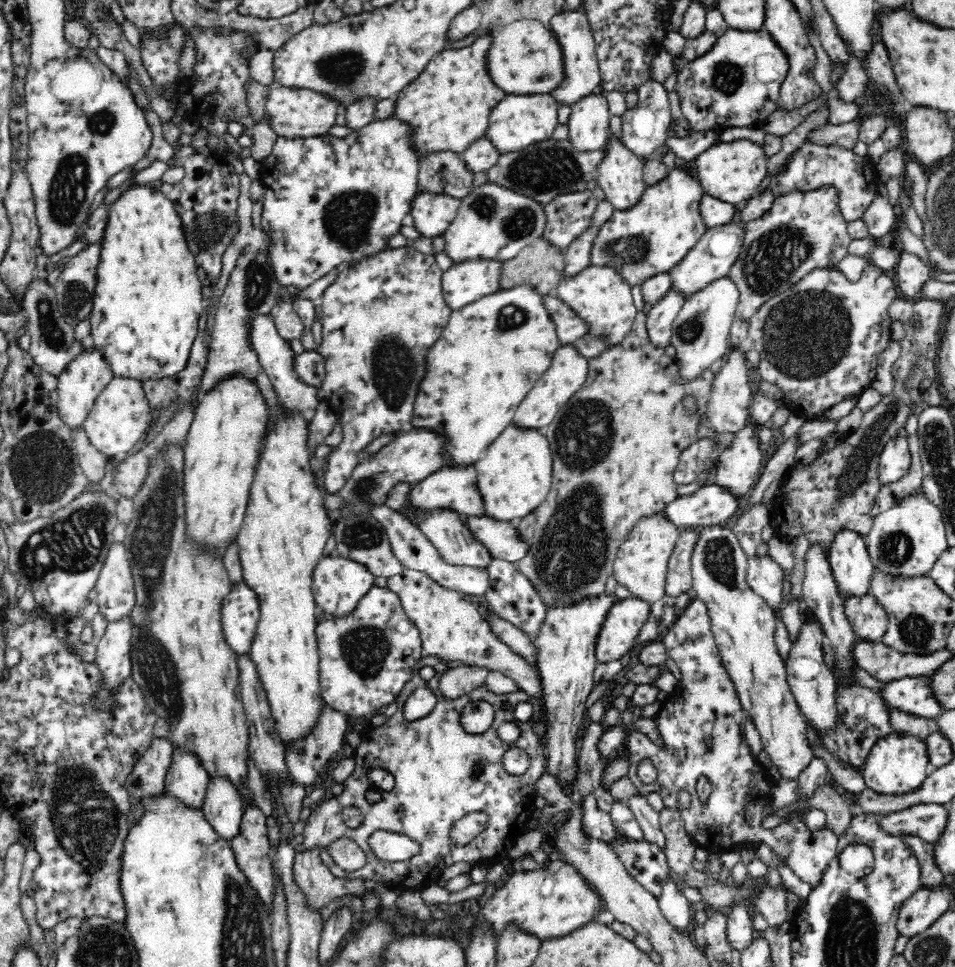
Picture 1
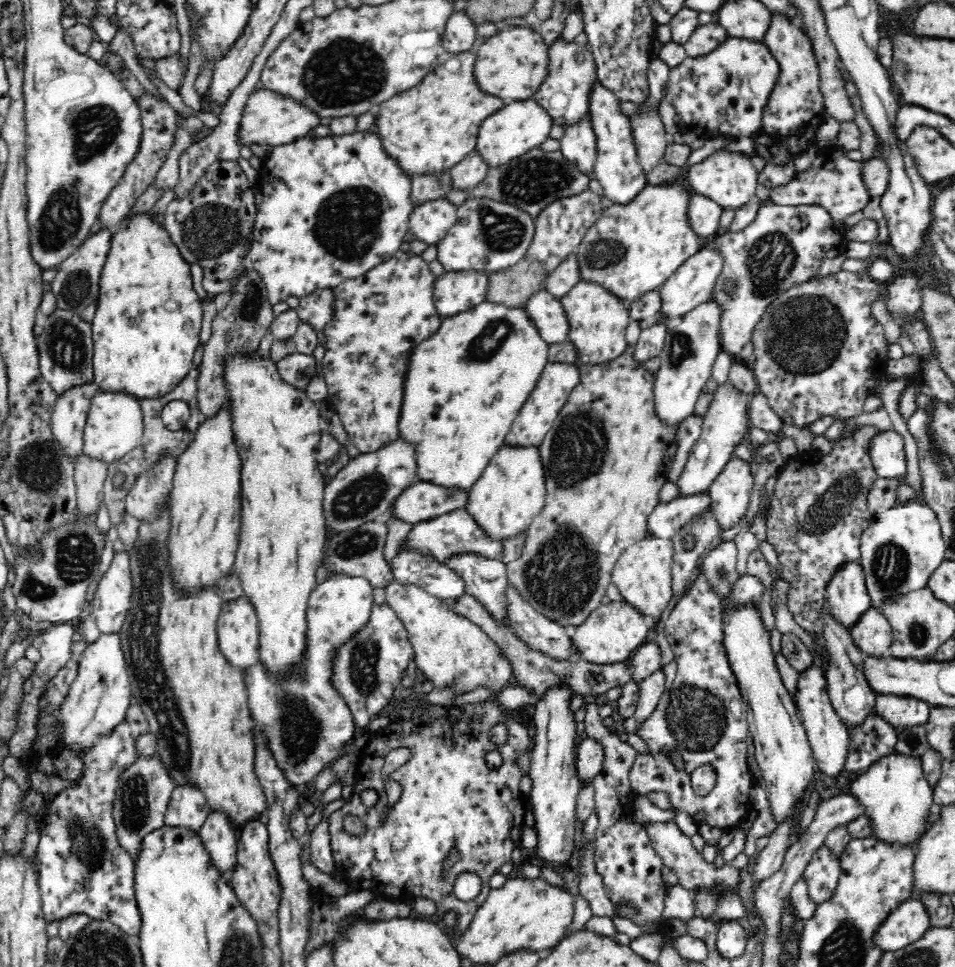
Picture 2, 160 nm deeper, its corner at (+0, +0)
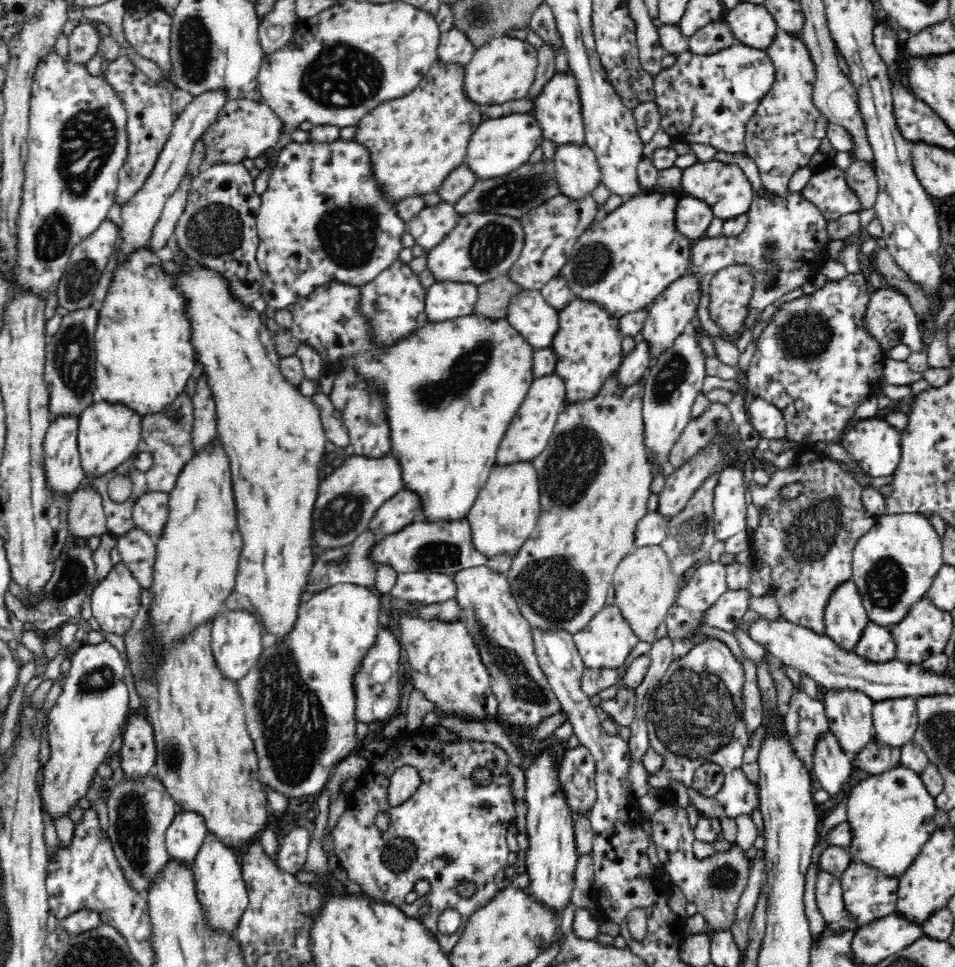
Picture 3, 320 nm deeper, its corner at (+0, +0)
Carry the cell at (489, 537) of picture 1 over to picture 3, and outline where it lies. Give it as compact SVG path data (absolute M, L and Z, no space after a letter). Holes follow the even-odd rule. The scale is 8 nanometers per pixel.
M419 519L405 526L401 531L381 537L371 549L376 564L386 562L392 564L397 573L406 571L431 572L438 571L453 575L457 570L480 566L488 562L488 555L474 546L470 521L464 519Z

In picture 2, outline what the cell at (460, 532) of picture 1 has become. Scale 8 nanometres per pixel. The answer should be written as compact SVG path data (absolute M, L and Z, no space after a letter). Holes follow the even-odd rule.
M470 551L454 553L446 557L444 563L465 579L466 593L472 594L478 598L478 601L482 601L486 605L486 609L490 609L494 613L496 619L502 619L502 621L507 622L505 614L503 614L505 611L505 604L503 604L505 594L503 592L505 591L504 587L508 584L506 564Z

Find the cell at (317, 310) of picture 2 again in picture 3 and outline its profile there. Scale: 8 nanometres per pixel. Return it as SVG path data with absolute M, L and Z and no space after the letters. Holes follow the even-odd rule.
M339 282L318 286L294 304L291 333L299 341L310 343L328 368L333 370L334 362L348 358L362 377L370 378L382 390L390 421L391 454L401 462L405 488L416 491L422 497L424 514L421 519L464 519L496 463L498 448L510 422L534 382L534 354L537 348L530 345L525 335L514 328L506 317L492 319L473 313L454 320L431 322L404 341L381 350L369 342L369 325L358 314L358 300L359 287Z

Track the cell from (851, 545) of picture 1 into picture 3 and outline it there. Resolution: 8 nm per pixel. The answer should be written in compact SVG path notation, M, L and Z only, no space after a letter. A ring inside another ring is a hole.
M846 579L830 594L825 606L825 634L845 650L855 650L869 620L854 579Z

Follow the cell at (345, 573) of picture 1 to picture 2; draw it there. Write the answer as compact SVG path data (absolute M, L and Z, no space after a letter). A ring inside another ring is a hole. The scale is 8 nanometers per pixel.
M348 573L328 574L326 580L313 588L310 594L307 610L309 646L302 662L302 669L298 670L298 678L290 678L290 681L280 683L266 674L266 670L263 670L260 664L248 668L250 675L245 678L245 686L249 691L248 705L252 720L254 725L260 722L259 726L266 731L270 749L274 751L278 765L295 786L314 781L322 770L329 767L330 762L346 753L359 733L347 704L339 698L338 693L334 694L334 689L330 685L330 658L336 647L346 642L346 639L369 621L370 609L374 604L372 589L372 583L367 578Z

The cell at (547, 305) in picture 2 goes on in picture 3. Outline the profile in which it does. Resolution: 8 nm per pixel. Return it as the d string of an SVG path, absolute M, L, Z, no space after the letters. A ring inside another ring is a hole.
M526 289L517 294L506 318L537 349L552 346L560 328L559 311L546 302L538 289Z

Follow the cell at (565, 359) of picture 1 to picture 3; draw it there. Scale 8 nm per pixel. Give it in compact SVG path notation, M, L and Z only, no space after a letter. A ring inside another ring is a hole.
M554 371L550 374L535 377L525 401L522 402L516 416L510 422L505 437L501 440L496 455L496 462L513 463L525 460L532 461L536 455L543 452L565 403L566 379L562 375Z

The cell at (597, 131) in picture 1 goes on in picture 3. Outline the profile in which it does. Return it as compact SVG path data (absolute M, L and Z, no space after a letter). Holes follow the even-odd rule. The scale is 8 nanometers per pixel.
M586 142L559 144L555 150L554 164L559 188L569 198L582 200L592 195L592 190L602 183L596 155Z

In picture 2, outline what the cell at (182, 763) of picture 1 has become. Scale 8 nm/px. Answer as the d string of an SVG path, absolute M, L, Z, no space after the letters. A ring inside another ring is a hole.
M180 783L168 799L165 825L192 827L198 831L210 811L206 794L200 788L192 783Z

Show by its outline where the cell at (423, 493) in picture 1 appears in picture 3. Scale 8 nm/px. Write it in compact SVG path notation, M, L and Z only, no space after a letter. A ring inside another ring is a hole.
M404 488L378 508L367 530L372 530L379 537L385 537L421 519L423 514L422 497L416 491Z

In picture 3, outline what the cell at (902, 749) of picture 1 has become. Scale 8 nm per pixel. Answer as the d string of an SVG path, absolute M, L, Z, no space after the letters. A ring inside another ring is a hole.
M902 764L894 765L881 773L867 774L856 786L847 788L847 795L847 821L854 829L850 858L866 861L882 873L901 876L936 828L935 798L926 789L921 773Z

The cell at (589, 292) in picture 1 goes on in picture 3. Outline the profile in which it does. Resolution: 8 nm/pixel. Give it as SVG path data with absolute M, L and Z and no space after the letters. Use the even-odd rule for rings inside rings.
M575 297L559 311L560 328L556 332L554 342L550 348L554 349L554 353L558 355L558 364L555 371L566 379L566 402L578 399L592 398L602 386L602 382L609 377L611 372L616 371L622 364L622 340L619 318L615 318L609 314L607 309L593 299L583 299Z

